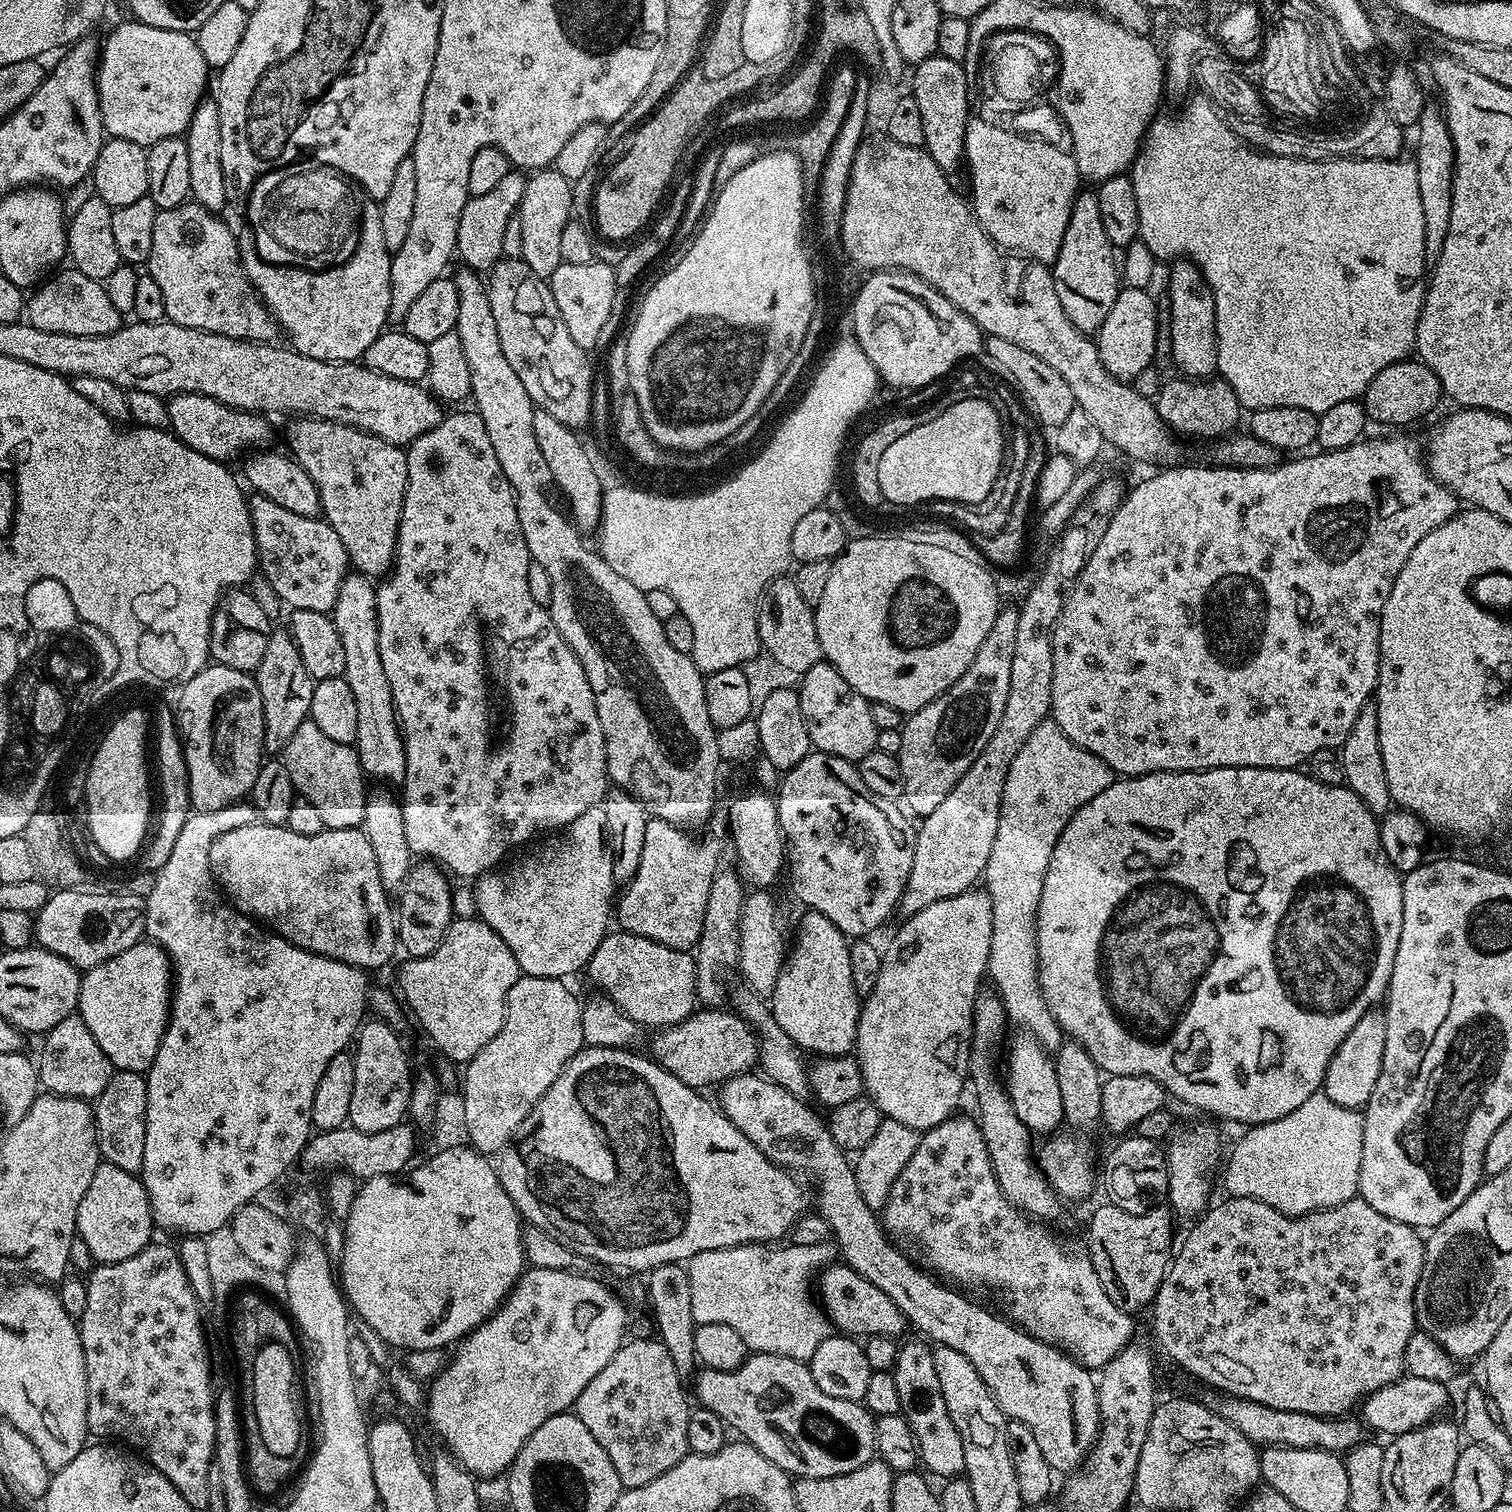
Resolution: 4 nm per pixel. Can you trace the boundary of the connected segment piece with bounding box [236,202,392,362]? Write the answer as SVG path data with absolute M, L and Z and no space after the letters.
M368 202L362 208L360 237L354 254L336 268L288 269L285 264L266 262L256 249L251 231L236 237L240 261L264 305L288 335L287 343L306 358L356 362L364 351L385 331L390 314L390 266L392 253L382 234L379 203Z

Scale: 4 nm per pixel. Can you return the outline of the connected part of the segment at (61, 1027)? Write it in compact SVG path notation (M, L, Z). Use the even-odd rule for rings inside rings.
M80 1015L62 1018L43 1040L38 1059L38 1084L45 1093L92 1102L106 1090L106 1082L110 1082L114 1071L112 1063L102 1054L102 1046L98 1046L94 1034L90 1034L90 1026L82 1022Z

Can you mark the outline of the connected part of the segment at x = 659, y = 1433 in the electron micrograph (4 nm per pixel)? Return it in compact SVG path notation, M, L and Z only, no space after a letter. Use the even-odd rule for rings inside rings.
M652 1338L652 1340L631 1340L629 1339L621 1344L619 1350L614 1354L614 1358L610 1358L610 1362L606 1362L605 1368L598 1370L598 1375L586 1385L586 1390L582 1390L582 1394L577 1398L574 1405L576 1416L582 1418L586 1430L590 1430L590 1434L594 1434L594 1439L598 1441L598 1446L602 1446L602 1450L606 1450L606 1454L610 1454L610 1462L614 1462L614 1470L618 1470L621 1489L646 1486L646 1482L654 1482L654 1478L666 1474L666 1470L670 1470L670 1466L678 1466L678 1462L682 1462L682 1458L689 1455L686 1422L688 1421L690 1403L688 1404L687 1398L684 1397L684 1388L680 1385L682 1374L676 1368L674 1358L670 1358L670 1350L666 1350L666 1346L656 1338Z

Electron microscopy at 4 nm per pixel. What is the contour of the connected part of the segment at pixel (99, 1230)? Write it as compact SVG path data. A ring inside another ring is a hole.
M101 1162L98 1170L94 1170L94 1178L90 1181L90 1190L82 1194L82 1202L78 1206L76 1219L76 1235L79 1243L84 1243L84 1248L93 1256L96 1264L113 1264L122 1262L126 1258L134 1258L148 1244L153 1243L154 1217L144 1183L139 1175L126 1170L118 1170L118 1166Z

